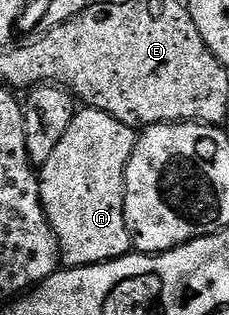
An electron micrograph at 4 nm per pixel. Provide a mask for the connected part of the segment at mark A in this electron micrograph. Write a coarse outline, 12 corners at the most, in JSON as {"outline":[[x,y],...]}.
{"outline":[[76,110],[38,172],[67,267],[132,250],[137,131]]}

